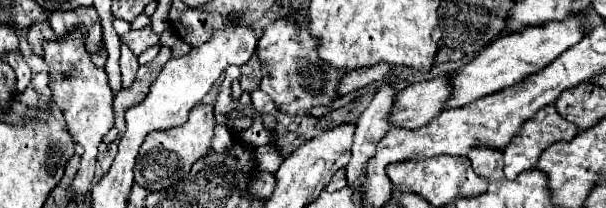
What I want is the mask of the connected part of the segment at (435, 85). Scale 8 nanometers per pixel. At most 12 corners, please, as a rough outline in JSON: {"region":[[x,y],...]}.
{"region":[[451,73],[405,87],[391,123],[425,127],[451,99]]}

